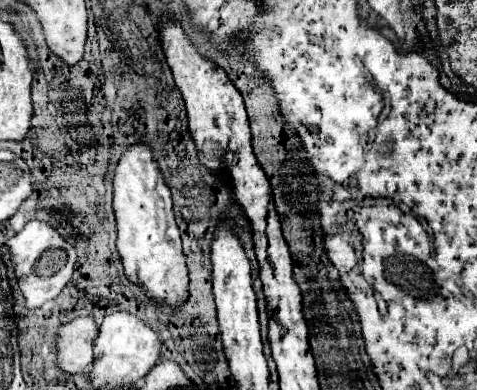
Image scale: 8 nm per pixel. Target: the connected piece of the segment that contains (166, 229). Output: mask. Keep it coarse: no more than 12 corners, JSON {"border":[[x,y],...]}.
{"border":[[144,139],[112,177],[124,273],[154,301],[188,297],[172,195]]}

